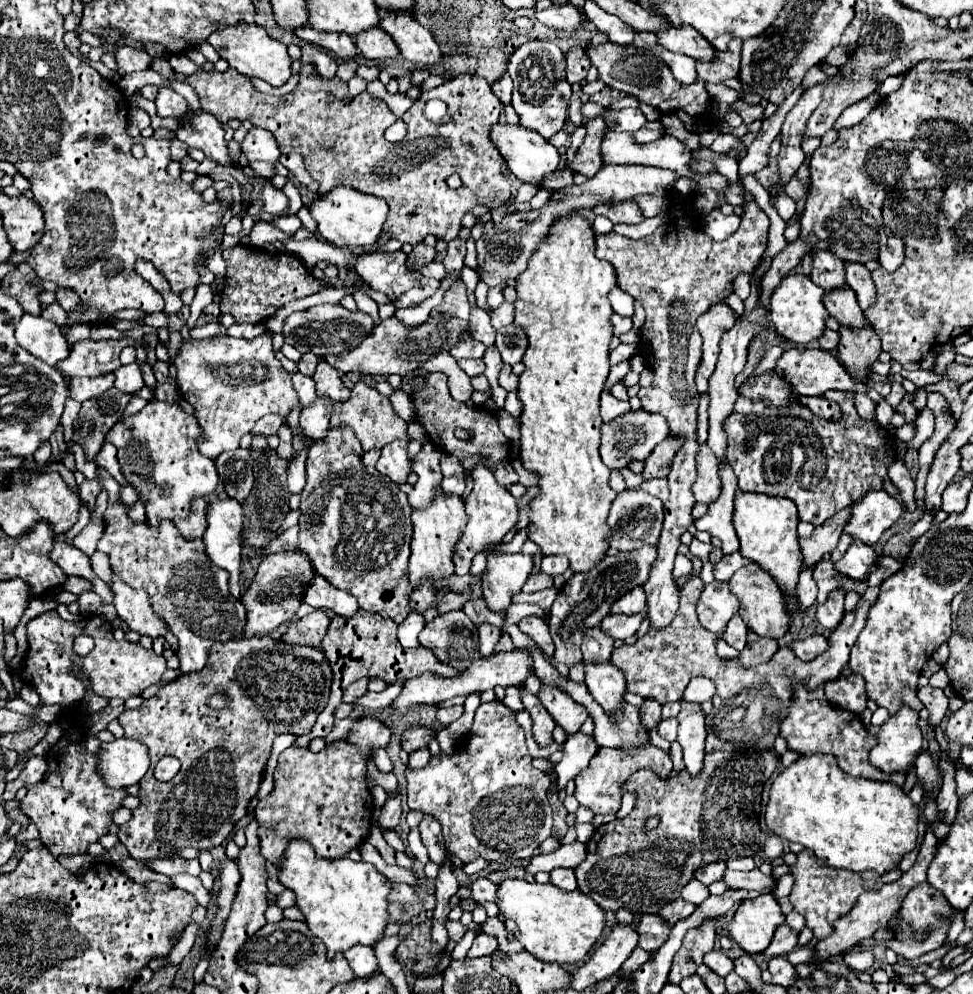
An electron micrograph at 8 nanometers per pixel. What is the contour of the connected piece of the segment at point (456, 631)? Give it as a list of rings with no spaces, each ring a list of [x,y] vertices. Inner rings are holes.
[[[464,611],[438,615],[434,621],[426,623],[418,641],[420,645],[432,649],[442,663],[448,663],[458,671],[466,669],[480,657],[476,625]]]

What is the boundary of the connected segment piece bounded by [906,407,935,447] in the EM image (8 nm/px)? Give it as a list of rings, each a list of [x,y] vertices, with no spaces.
[[[927,407],[920,411],[916,419],[916,437],[914,437],[912,441],[908,441],[906,445],[908,445],[908,447],[920,447],[920,445],[933,434],[934,421],[934,413],[930,413],[930,410],[928,410]]]

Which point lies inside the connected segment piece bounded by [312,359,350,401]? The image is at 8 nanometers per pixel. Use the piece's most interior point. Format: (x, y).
(328, 382)

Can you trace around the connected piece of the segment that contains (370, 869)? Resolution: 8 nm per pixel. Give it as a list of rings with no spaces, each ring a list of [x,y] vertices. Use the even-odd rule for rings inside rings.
[[[294,839],[284,853],[280,883],[296,893],[296,905],[302,909],[310,931],[324,941],[330,959],[334,959],[338,951],[344,953],[348,949],[344,957],[348,959],[356,977],[372,977],[378,973],[378,959],[372,945],[384,937],[384,929],[388,925],[388,895],[392,883],[378,873],[374,865],[352,861],[348,857],[328,861],[316,857],[308,841]]]

